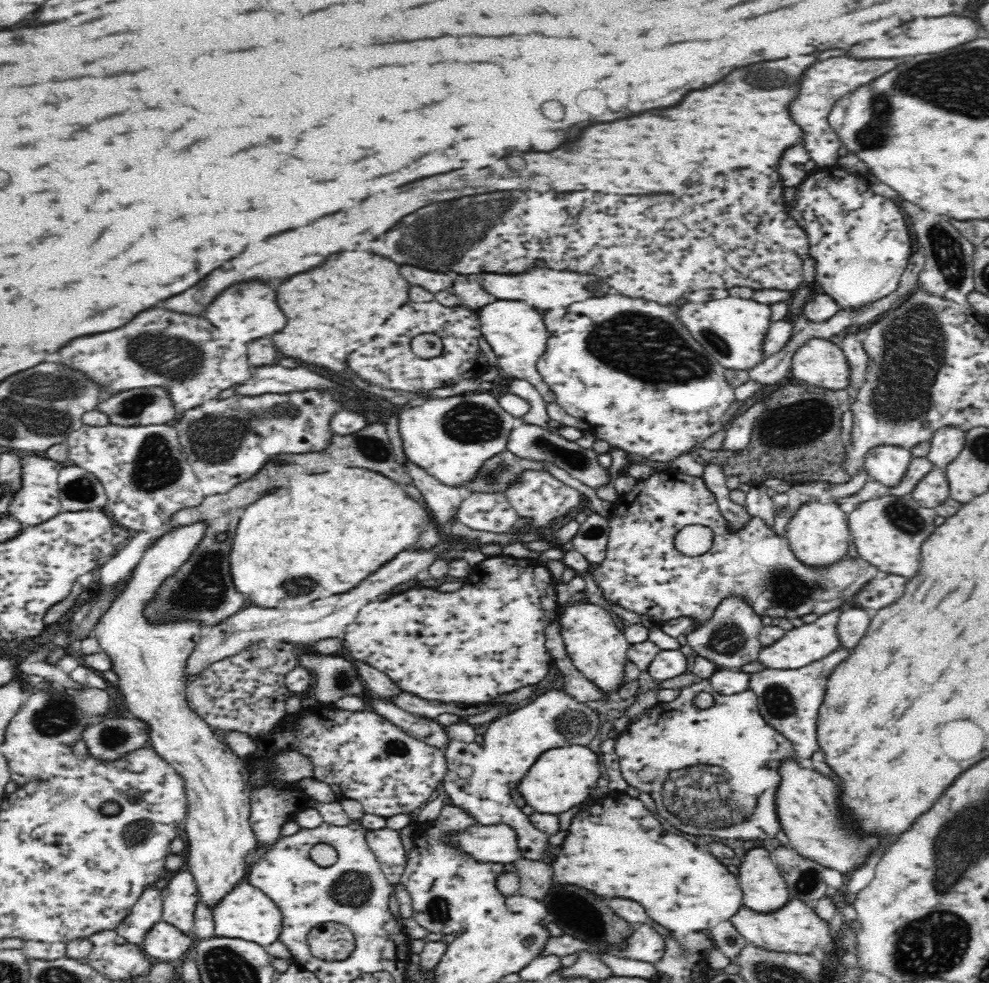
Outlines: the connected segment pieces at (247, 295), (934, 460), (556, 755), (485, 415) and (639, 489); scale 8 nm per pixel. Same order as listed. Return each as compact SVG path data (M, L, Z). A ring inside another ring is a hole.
M258 282L232 286L232 290L222 294L220 298L216 298L216 302L202 316L206 316L206 319L210 321L213 327L219 328L224 334L224 340L230 342L228 346L234 348L234 354L236 354L236 356L230 356L230 358L234 358L234 360L242 358L242 356L246 356L246 360L248 360L248 343L264 338L268 334L276 334L286 324L286 316L276 306L274 290L264 286L264 284L258 284ZM242 346L246 346L246 350L242 350Z
M953 427L940 428L929 440L930 451L925 456L934 467L945 469L962 450L965 433Z
M573 744L568 748L554 748L540 756L530 772L518 783L518 790L525 802L536 813L561 814L586 800L600 780L600 760L587 745Z
M490 392L465 393L452 398L428 398L422 406L403 408L398 416L405 458L438 483L464 487L478 478L480 468L493 456L504 452L510 434L520 426L520 418L510 416Z
M663 470L653 472L648 478L640 479L630 492L622 493L615 502L616 511L609 519L609 531L607 536L607 549L604 560L598 563L592 570L592 576L598 585L599 591L602 592L602 596L608 601L613 602L616 605L622 606L622 608L637 612L641 615L647 615L651 617L656 623L663 624L670 620L676 619L689 619L690 631L696 628L702 628L710 622L714 612L719 608L720 604L723 604L727 599L738 599L744 604L747 604L760 618L764 616L770 616L770 618L802 618L806 617L806 614L818 614L818 616L827 615L832 610L838 610L838 608L845 609L853 604L855 595L860 592L870 580L875 579L878 576L879 568L872 566L872 563L868 564L868 561L862 557L858 558L846 558L844 555L839 561L833 562L827 565L809 565L804 563L803 560L796 557L796 553L792 551L791 544L785 536L778 536L774 532L773 524L764 521L764 517L760 515L749 514L749 517L745 521L743 527L734 528L730 525L727 516L720 511L719 501L717 497L708 489L706 481L700 476L690 476L686 473L680 473L678 470ZM689 524L701 524L708 526L713 532L713 545L712 548L700 554L700 556L684 556L675 547L676 533L684 526Z

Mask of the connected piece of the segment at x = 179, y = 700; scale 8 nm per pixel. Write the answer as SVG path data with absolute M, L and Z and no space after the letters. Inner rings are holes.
M190 524L156 537L131 570L132 578L128 580L126 588L114 598L110 608L97 620L93 637L112 659L112 671L118 676L116 685L126 710L148 723L151 728L151 748L183 778L188 804L183 826L188 834L188 866L197 883L201 902L214 912L223 903L223 898L247 879L252 868L248 862L250 852L262 846L250 824L250 774L242 757L232 754L221 743L218 731L210 728L185 703L184 691L189 681L185 678L184 667L188 655L200 643L202 628L197 623L150 624L142 614L142 606L152 598L160 582L186 560L204 536L204 531L204 524Z

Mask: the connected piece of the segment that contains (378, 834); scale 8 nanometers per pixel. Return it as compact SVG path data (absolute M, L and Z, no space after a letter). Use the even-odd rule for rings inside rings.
M387 826L382 829L368 830L366 841L372 853L376 856L386 880L392 884L390 896L390 912L397 919L401 917L400 905L394 898L394 886L400 883L407 863L406 850L398 836L398 831L390 830Z

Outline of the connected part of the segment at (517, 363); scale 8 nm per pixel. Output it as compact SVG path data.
M498 300L494 304L480 308L478 318L480 318L480 324L482 324L481 333L496 354L498 368L502 371L504 377L526 380L536 386L547 405L555 402L556 396L548 389L540 372L537 372L538 368L536 368L536 362L546 352L546 344L548 344L548 334L546 334L544 322L542 322L542 314L536 308L532 308L530 304L524 304L524 302Z

